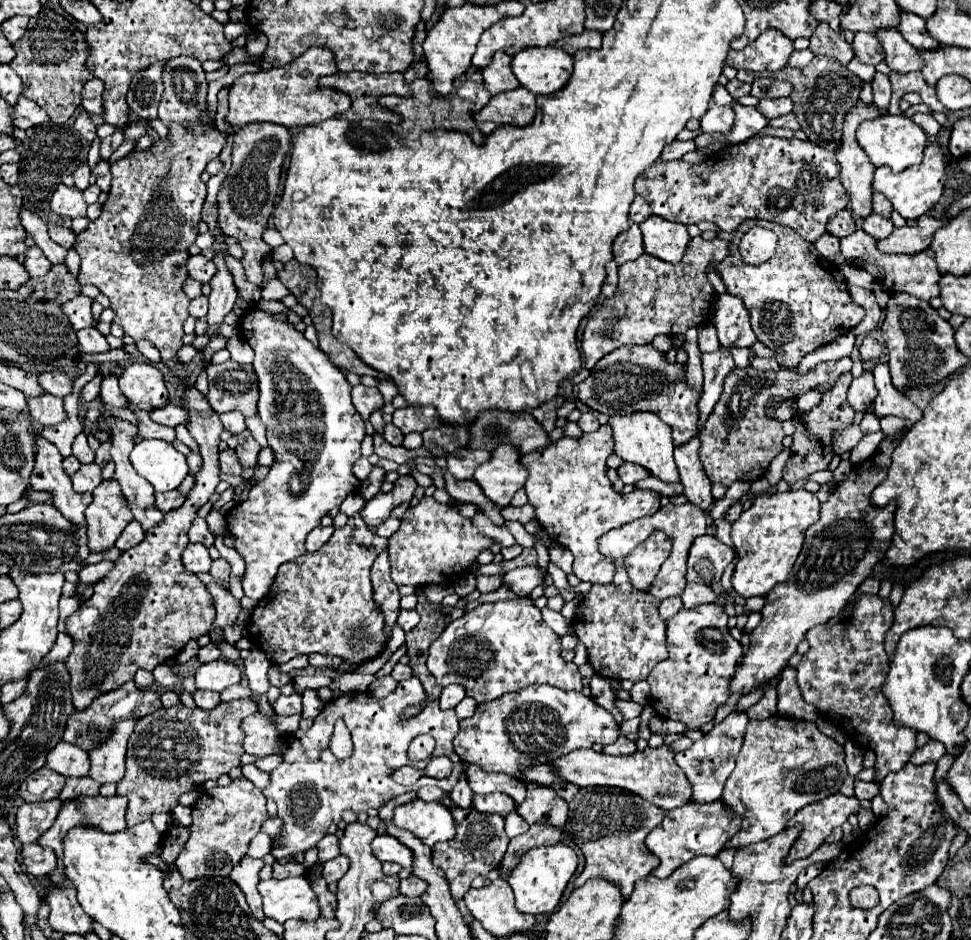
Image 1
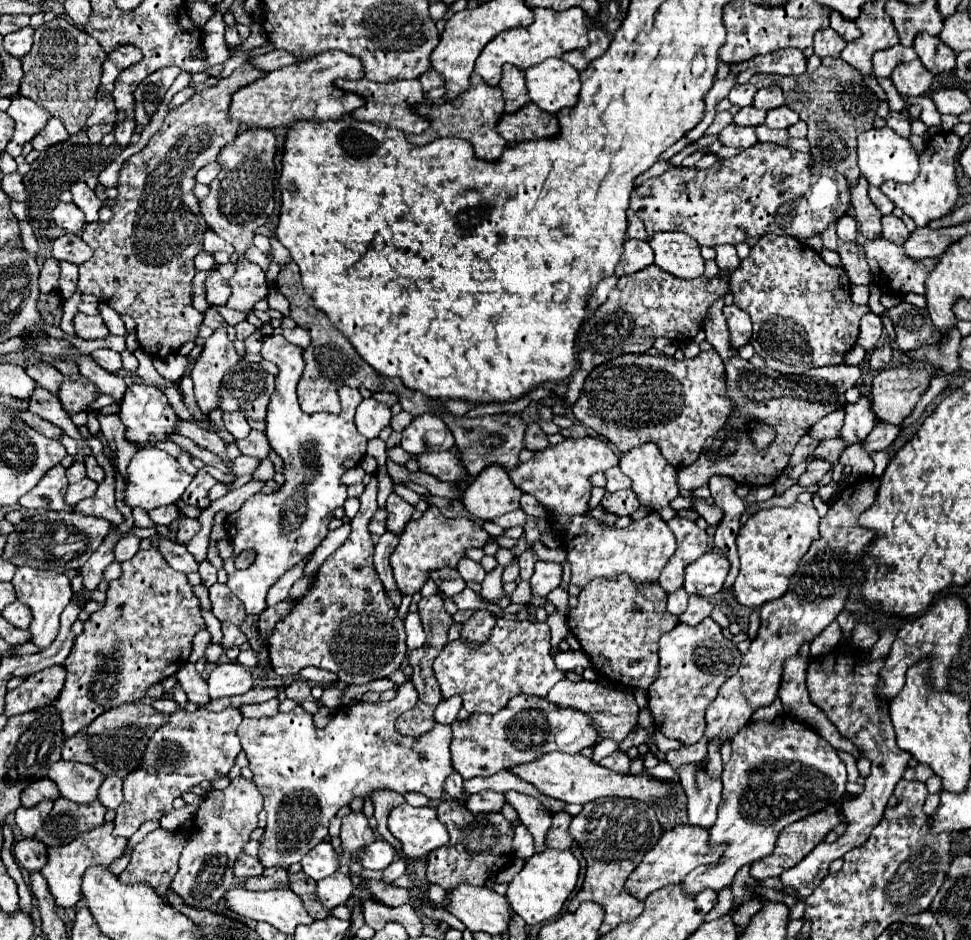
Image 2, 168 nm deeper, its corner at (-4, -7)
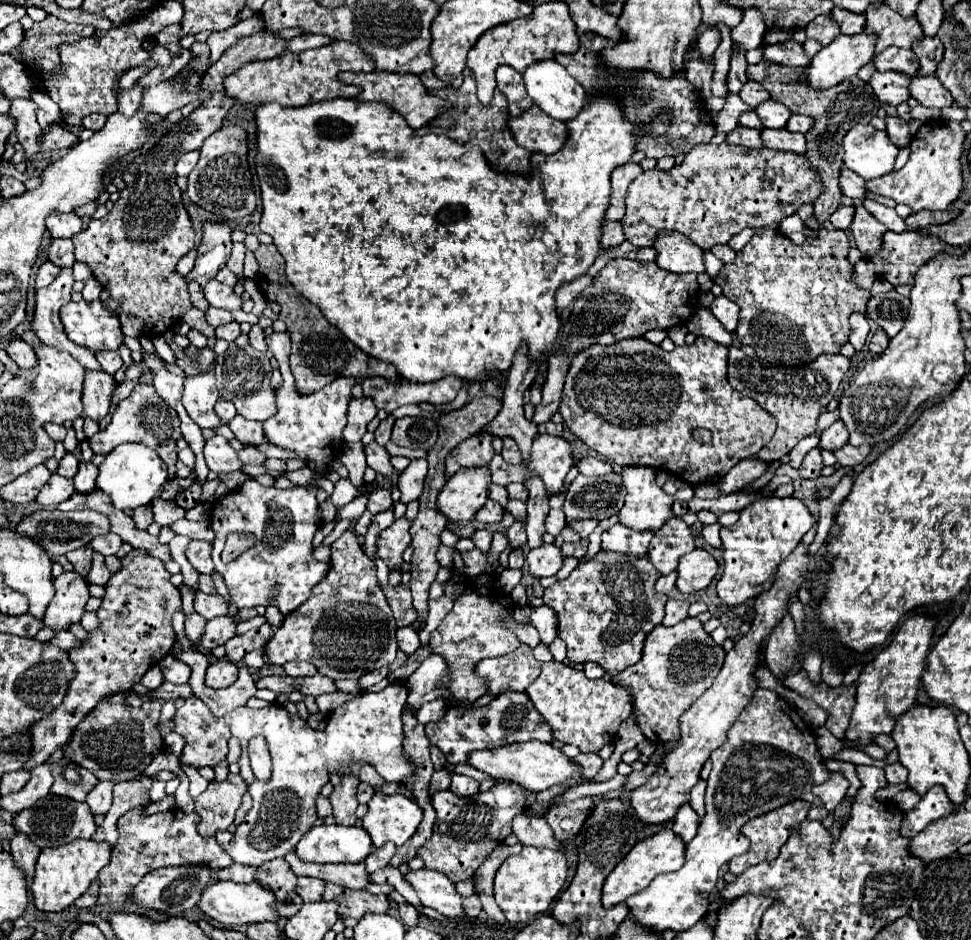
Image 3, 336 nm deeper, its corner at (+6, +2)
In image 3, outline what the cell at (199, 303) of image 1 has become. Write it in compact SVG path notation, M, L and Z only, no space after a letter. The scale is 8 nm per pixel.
M209 307L207 313L205 313L205 319L207 319L207 323L213 325L213 327L219 327L219 325L223 325L223 323L233 321L233 317L231 317L229 311L225 311L225 309L217 309L217 307Z

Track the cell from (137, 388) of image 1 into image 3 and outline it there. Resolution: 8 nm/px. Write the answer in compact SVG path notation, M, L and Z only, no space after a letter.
M139 383L139 385L135 385L133 393L117 405L109 427L105 431L95 433L89 441L91 441L93 453L99 453L99 455L107 455L109 451L113 451L121 443L145 443L147 447L153 447L153 451L157 451L161 459L165 459L165 463L169 467L169 477L173 479L175 477L175 463L177 463L175 441L179 437L181 437L181 429L179 429L177 413L157 395L153 385Z

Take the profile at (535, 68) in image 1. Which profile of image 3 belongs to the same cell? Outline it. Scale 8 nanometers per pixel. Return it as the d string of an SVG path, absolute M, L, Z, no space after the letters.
M545 59L545 61L531 63L527 67L527 71L523 73L523 81L525 81L527 95L533 99L533 103L537 107L541 107L553 119L559 119L559 121L573 119L573 117L577 117L577 113L585 105L585 89L555 59Z

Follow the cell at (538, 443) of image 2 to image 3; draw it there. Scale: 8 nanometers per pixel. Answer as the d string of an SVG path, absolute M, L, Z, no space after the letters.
M503 437L503 451L501 451L501 455L503 455L503 459L507 463L513 463L513 465L517 465L517 463L523 461L521 451L519 451L517 443L511 437Z

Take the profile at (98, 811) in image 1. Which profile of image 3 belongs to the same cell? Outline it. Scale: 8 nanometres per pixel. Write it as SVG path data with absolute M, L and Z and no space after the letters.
M75 839L63 847L49 847L39 853L37 859L37 871L35 879L31 885L33 897L35 897L35 907L39 911L63 911L75 899L79 899L89 883L97 877L97 873L109 863L111 859L111 845L109 843L99 843L93 839Z

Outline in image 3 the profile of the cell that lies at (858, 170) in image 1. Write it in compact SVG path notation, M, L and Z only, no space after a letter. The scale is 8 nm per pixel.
M855 205L855 217L851 223L851 231L863 257L869 257L877 253L877 249L881 247L881 235L887 231L887 227L879 223L877 219L873 219L873 215L865 211L863 205Z

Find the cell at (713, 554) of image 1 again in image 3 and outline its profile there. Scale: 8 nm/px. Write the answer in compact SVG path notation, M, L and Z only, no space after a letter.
M693 549L679 559L677 567L677 589L681 593L693 593L705 589L717 575L717 561L705 549Z

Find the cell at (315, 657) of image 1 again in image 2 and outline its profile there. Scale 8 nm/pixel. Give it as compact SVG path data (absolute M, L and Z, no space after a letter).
M313 666L303 668L303 670L299 672L299 676L301 676L303 680L307 680L307 682L311 682L311 684L319 684L319 686L329 686L329 684L337 682L337 676L335 676L333 672L327 672L327 670L321 670L321 668L313 668Z

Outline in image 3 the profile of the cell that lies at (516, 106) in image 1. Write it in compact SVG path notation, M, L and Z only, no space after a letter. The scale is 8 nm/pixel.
M531 105L519 117L507 121L513 139L527 151L555 153L563 147L567 139L567 127L561 121L549 119L537 105Z

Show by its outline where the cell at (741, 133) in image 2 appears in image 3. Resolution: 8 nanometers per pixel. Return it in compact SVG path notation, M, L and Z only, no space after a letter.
M737 125L731 133L727 133L725 141L727 141L727 143L731 143L731 145L763 147L761 137L759 137L759 131L757 131L757 129L751 129L751 127L743 127L743 125Z

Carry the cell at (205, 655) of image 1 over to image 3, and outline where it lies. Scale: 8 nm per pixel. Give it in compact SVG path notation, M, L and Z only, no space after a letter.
M193 613L185 619L185 633L187 633L187 637L191 639L193 645L199 645L201 637L203 637L203 631L205 631L205 619L201 615Z

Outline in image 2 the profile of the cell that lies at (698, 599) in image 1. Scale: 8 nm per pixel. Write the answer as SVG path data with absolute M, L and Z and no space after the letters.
M689 596L689 604L685 608L685 612L679 616L679 620L683 624L689 624L689 626L697 626L701 620L705 620L709 616L709 612L713 610L713 606L705 600L705 598L699 598L699 596Z

